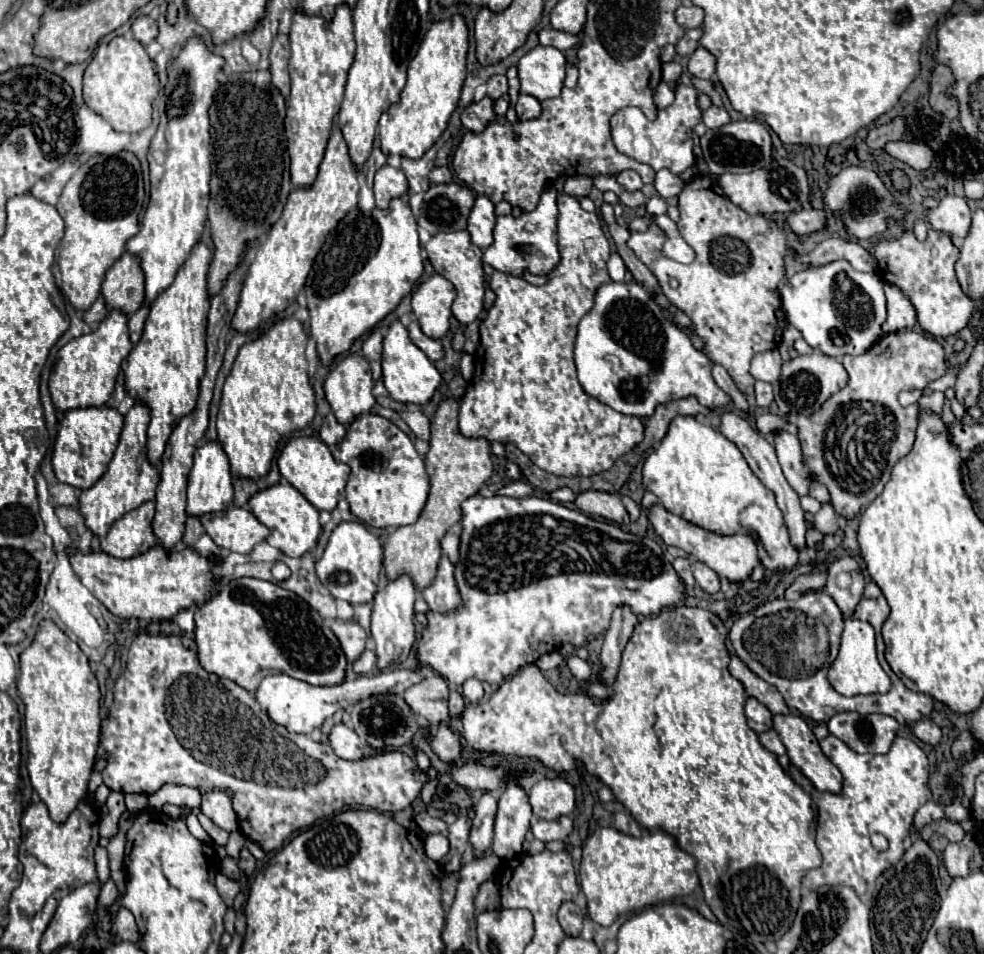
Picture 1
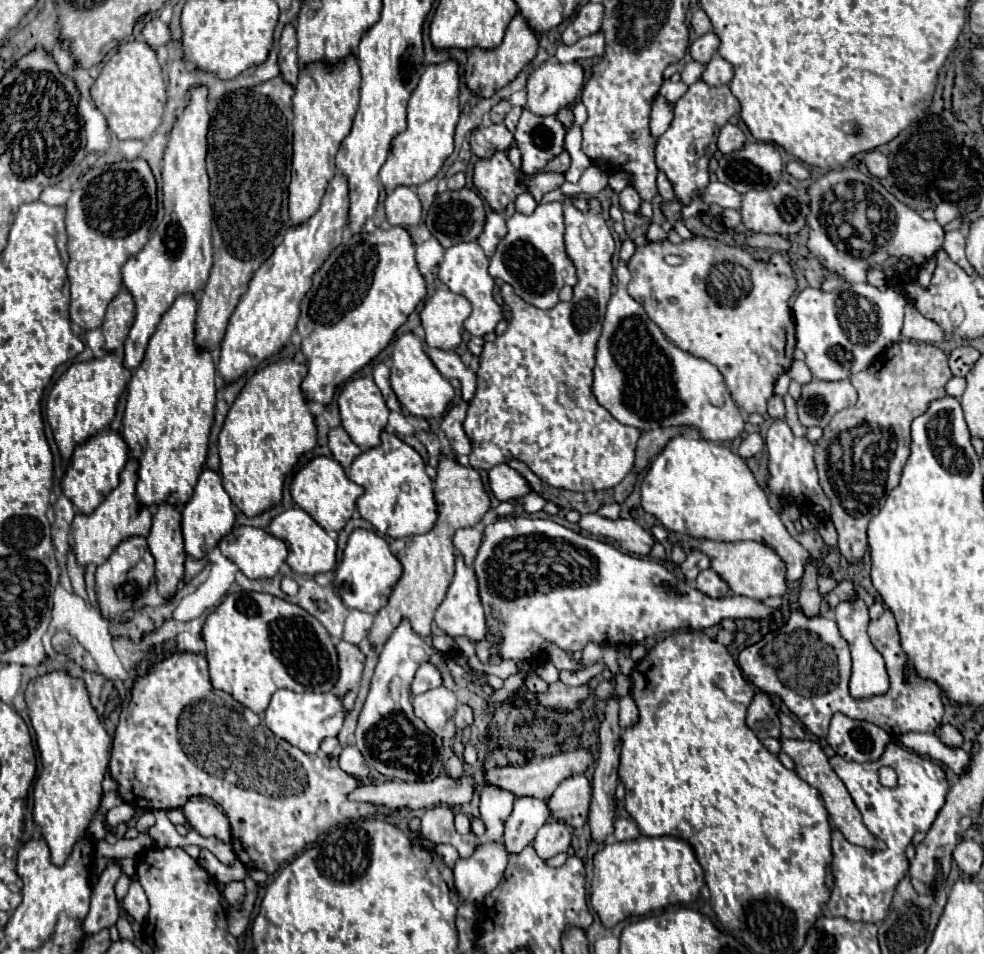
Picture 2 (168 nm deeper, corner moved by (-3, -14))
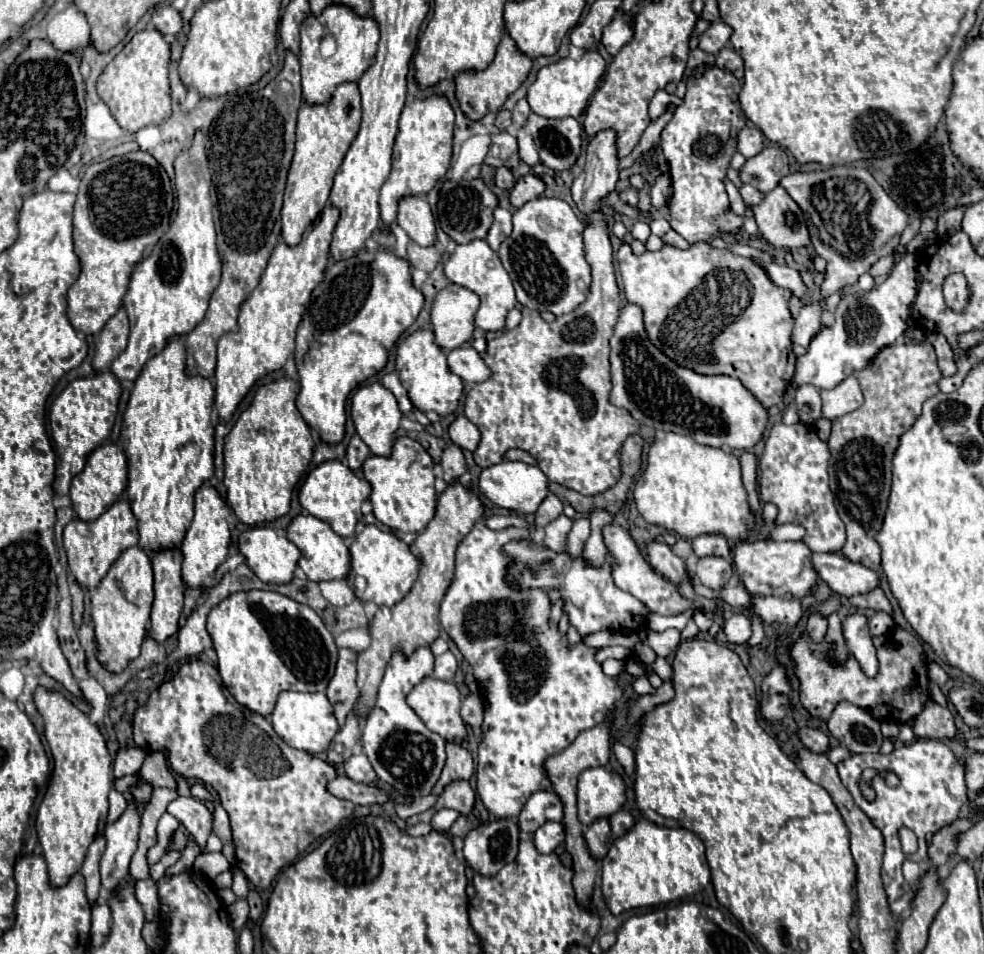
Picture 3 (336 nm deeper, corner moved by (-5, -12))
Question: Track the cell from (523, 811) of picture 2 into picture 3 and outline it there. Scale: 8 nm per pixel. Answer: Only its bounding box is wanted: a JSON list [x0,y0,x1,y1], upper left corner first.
[519,790,563,834]

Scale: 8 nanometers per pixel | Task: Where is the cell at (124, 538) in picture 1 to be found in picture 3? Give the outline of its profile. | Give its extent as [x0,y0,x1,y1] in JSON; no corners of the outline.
[91,546,153,672]

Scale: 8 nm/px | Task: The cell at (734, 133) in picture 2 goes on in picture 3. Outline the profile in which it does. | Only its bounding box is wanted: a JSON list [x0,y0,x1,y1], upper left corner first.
[737,128,763,158]

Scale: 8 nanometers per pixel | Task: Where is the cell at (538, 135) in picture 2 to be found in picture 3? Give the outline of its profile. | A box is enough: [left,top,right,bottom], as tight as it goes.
[517,114,581,172]

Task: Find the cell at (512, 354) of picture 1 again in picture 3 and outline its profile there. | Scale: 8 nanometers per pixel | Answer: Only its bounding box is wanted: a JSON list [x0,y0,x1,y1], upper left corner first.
[465,130,639,496]

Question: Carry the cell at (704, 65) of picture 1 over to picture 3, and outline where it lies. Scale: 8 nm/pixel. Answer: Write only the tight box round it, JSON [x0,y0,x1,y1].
[715,46,743,78]

